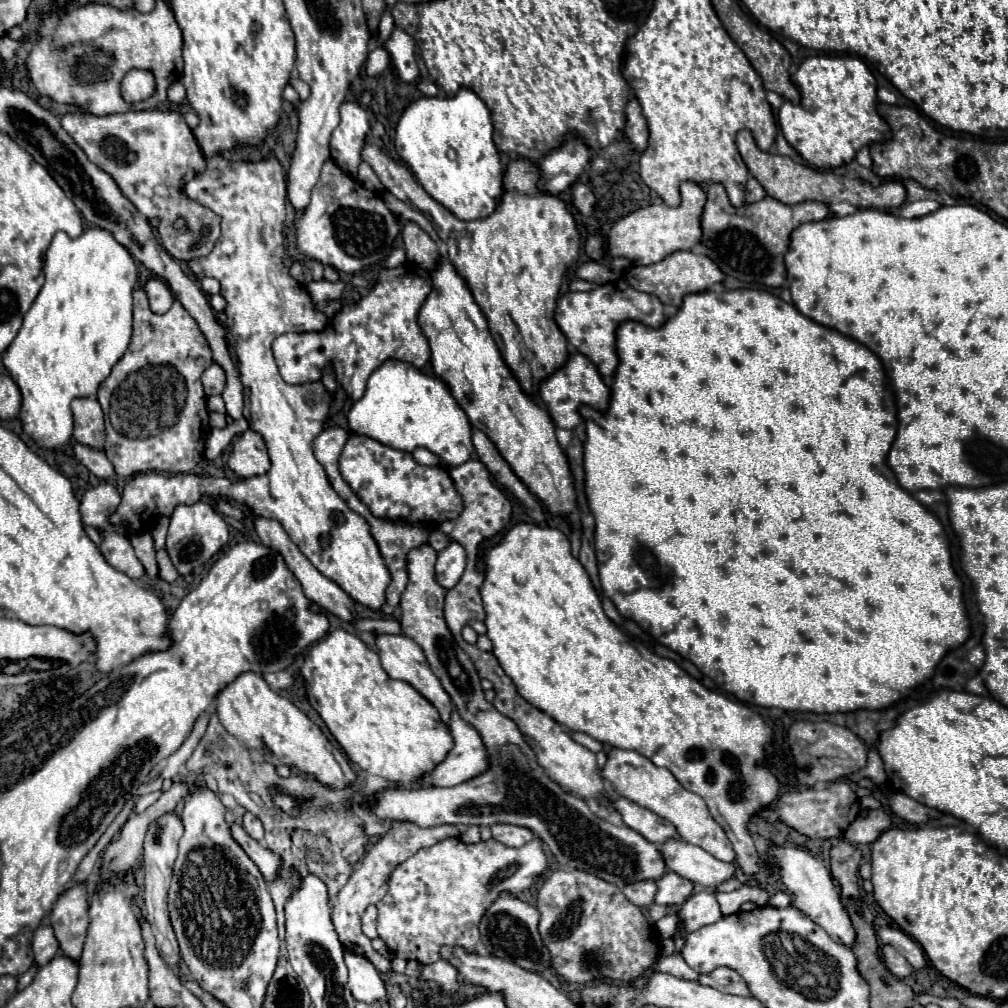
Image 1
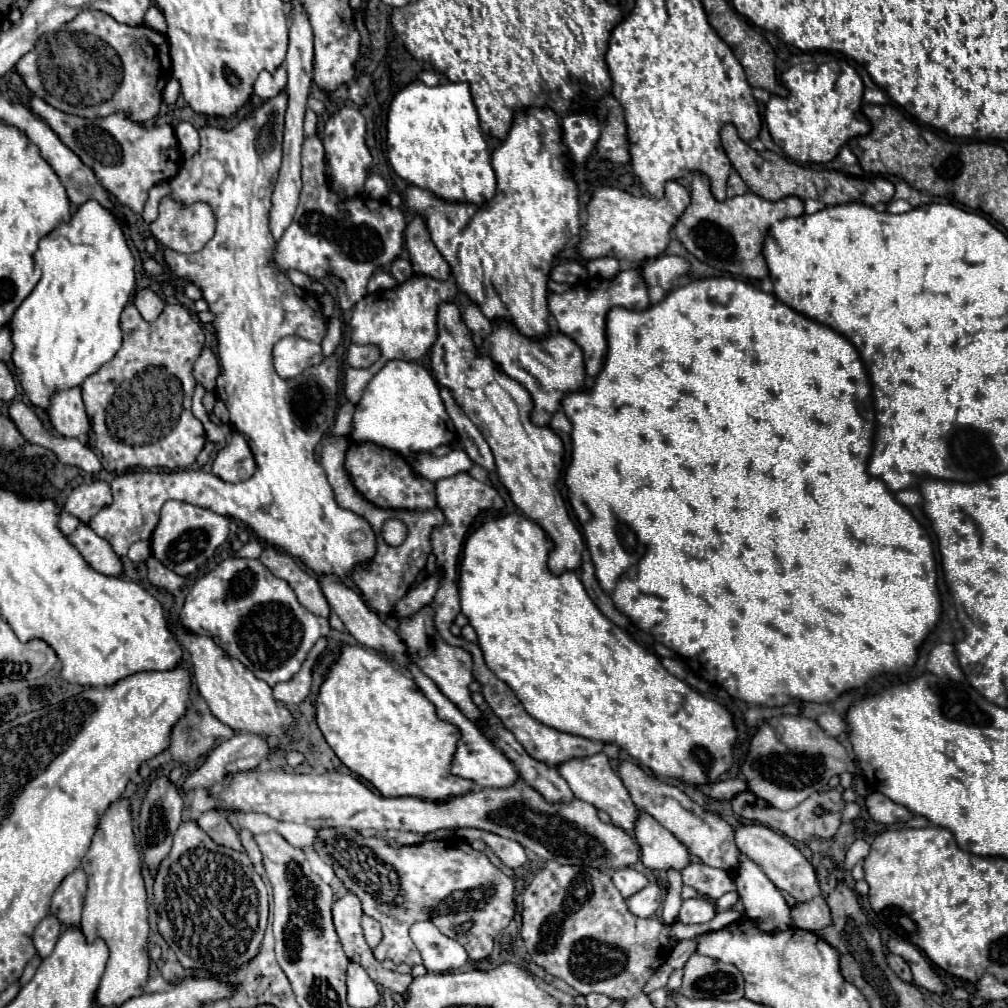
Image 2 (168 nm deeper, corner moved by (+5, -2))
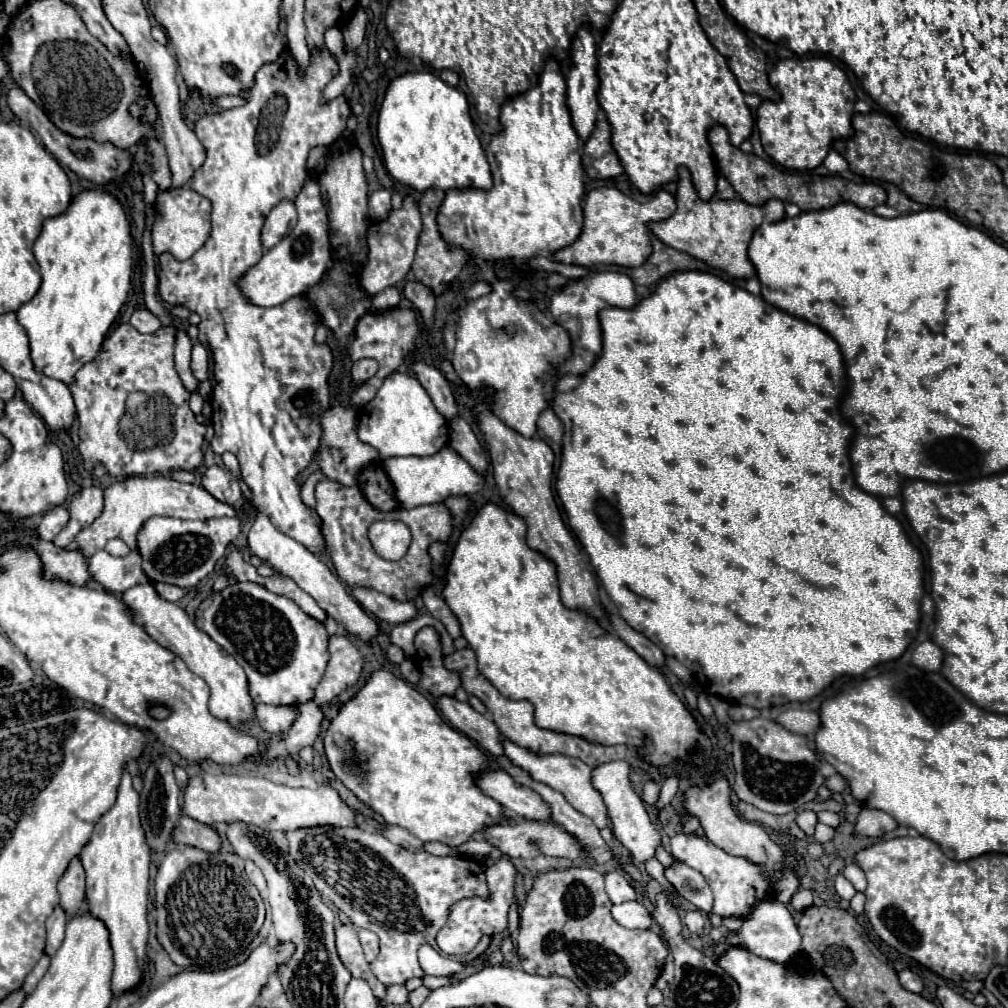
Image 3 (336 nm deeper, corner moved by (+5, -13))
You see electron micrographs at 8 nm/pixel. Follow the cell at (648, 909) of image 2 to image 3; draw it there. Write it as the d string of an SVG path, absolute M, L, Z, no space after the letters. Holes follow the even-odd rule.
M627 901L613 905L611 909L615 921L627 929L649 929L653 923L651 911L641 901Z

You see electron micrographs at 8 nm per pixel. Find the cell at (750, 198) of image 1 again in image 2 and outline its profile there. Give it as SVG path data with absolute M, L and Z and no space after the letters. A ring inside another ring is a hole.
M731 172L729 180L727 180L727 196L733 198L733 196L739 196L739 194L745 194L749 188L745 186L745 182L741 180L741 176L737 172Z

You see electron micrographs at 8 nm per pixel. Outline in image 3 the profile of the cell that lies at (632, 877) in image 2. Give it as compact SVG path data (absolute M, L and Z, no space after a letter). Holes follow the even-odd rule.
M615 871L607 873L605 887L607 887L607 895L613 903L625 903L625 901L637 899L637 893L635 893L631 881L621 873L615 873Z

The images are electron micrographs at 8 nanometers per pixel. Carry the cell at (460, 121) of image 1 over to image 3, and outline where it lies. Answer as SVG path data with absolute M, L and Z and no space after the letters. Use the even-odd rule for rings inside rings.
M405 73L391 81L377 123L377 137L383 149L385 167L393 179L407 185L413 191L427 189L483 189L489 191L493 187L489 163L485 159L485 151L475 133L473 119L469 115L469 103L463 91L445 85L433 73Z

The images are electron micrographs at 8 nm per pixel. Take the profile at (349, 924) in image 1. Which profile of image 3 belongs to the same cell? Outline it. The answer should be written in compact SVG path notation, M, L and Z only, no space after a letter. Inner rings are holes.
M351 921L339 923L335 927L335 937L337 937L337 953L343 961L343 965L347 965L347 969L351 971L353 977L365 979L369 983L369 987L373 989L373 995L379 1001L383 1001L385 985L369 971L369 963L365 961L363 947L361 947L359 937L357 937L357 927Z

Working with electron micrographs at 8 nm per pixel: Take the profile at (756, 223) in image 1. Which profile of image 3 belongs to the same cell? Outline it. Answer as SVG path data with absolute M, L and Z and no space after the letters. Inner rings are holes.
M679 167L679 183L677 183L677 211L673 217L665 221L651 223L651 231L657 239L661 239L665 245L683 251L703 263L707 263L713 269L719 269L727 273L733 279L753 279L757 275L755 267L749 261L747 249L751 243L751 237L755 229L767 219L767 223L775 223L785 219L785 203L779 199L767 201L767 205L755 207L745 203L743 199L733 201L721 201L711 199L703 201L697 195L697 189L691 181L691 173L687 167Z

